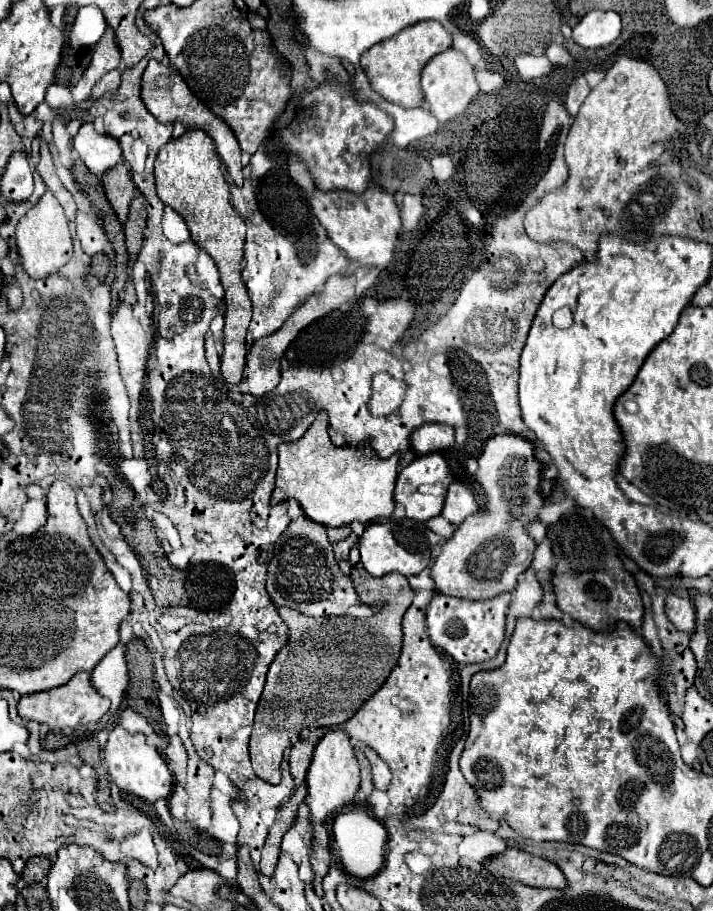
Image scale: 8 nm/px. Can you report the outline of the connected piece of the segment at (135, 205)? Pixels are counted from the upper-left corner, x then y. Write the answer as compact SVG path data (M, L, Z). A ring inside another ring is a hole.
M139 194L131 202L129 220L123 226L127 252L131 254L131 260L135 260L135 256L139 254L139 248L141 248L141 242L143 242L143 230L145 230L145 198Z

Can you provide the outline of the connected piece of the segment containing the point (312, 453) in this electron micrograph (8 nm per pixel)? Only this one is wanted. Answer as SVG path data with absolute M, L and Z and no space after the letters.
M321 410L299 440L279 444L279 468L271 504L295 498L305 516L325 526L345 526L355 520L361 524L387 520L395 510L393 488L399 458L399 454L379 458L367 440L357 446L335 446L327 434L327 412Z

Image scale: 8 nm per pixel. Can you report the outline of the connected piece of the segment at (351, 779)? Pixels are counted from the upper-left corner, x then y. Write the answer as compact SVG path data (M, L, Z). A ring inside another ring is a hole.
M329 730L319 744L315 746L313 758L311 758L311 766L307 772L307 806L309 806L309 814L313 816L313 820L317 822L325 822L325 818L331 812L341 810L343 806L353 804L353 798L359 790L359 762L355 758L355 750L349 742L349 736L343 730Z

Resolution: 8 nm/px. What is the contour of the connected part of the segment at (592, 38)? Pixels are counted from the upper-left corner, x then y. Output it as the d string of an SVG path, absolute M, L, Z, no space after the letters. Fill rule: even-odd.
M591 10L573 28L573 40L583 48L603 48L621 34L621 16L613 10Z

